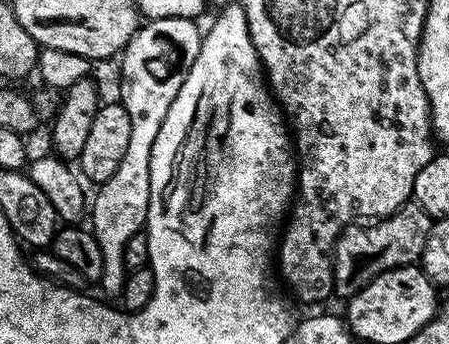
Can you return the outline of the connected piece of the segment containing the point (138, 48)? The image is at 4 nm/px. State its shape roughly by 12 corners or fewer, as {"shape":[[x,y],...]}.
{"shape":[[191,17],[145,20],[118,57],[130,143],[95,190],[98,285],[124,286],[148,224],[150,155],[194,59]]}

